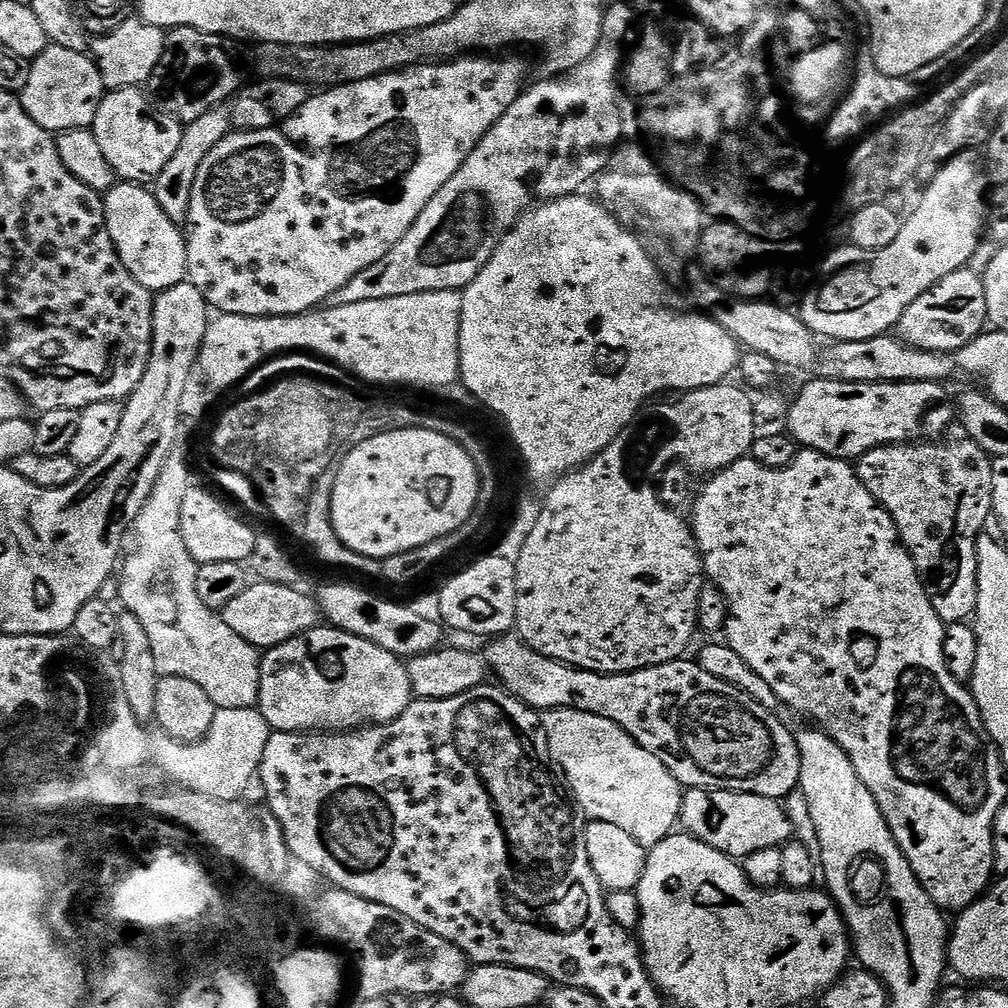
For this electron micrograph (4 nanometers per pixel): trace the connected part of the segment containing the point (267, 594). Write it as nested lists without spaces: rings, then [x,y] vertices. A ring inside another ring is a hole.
[[[252,582],[230,606],[222,610],[222,618],[238,638],[252,644],[258,650],[267,650],[295,636],[302,636],[321,623],[322,617],[315,599],[300,592],[299,587]]]

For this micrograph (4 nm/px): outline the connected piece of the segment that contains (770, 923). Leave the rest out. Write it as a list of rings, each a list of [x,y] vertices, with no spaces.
[[[673,834],[662,842],[655,844],[647,853],[644,861],[644,873],[640,875],[638,895],[640,898],[640,919],[638,921],[638,939],[642,945],[642,955],[646,967],[657,987],[665,997],[671,998],[677,1005],[684,1000],[704,1000],[704,992],[712,992],[712,1000],[752,1000],[752,944],[818,944],[818,960],[834,960],[834,979],[839,980],[844,975],[850,956],[850,933],[844,922],[836,901],[827,891],[821,890],[765,890],[757,887],[743,867],[733,857],[725,852],[719,852],[697,836],[689,834]]]

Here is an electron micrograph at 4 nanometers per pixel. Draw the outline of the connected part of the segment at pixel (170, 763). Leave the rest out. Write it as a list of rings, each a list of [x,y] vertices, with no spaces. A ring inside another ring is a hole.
[[[259,707],[217,709],[207,736],[179,747],[182,748],[179,752],[160,757],[158,762],[168,777],[185,783],[180,786],[214,799],[239,801],[248,783],[257,779],[262,750],[266,750],[266,742],[272,733],[273,729],[268,727]]]

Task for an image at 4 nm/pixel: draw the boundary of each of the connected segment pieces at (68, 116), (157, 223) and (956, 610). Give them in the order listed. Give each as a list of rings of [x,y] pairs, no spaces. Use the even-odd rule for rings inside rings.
[[[49,43],[42,55],[32,61],[30,82],[22,93],[25,110],[50,133],[73,132],[76,128],[91,129],[98,106],[106,95],[100,68],[88,52],[66,50],[66,46]]]
[[[118,182],[104,196],[104,213],[106,226],[110,230],[110,238],[130,274],[142,282],[149,292],[159,294],[167,288],[173,288],[188,280],[188,241],[181,225],[166,218],[166,210],[158,206],[156,196],[143,183]]]
[[[961,438],[949,444],[934,442],[934,452],[930,456],[926,450],[926,442],[909,442],[907,444],[890,444],[886,448],[875,448],[860,457],[855,465],[856,473],[862,475],[870,472],[870,484],[864,484],[870,494],[894,518],[900,540],[908,548],[912,560],[921,573],[926,574],[928,597],[945,625],[963,624],[973,619],[976,611],[976,595],[978,594],[978,558],[976,557],[976,540],[985,531],[984,523],[993,515],[991,476],[994,467],[988,453],[982,451],[972,440]],[[922,472],[928,472],[926,480],[920,478]],[[948,472],[958,472],[958,486],[950,484]]]

